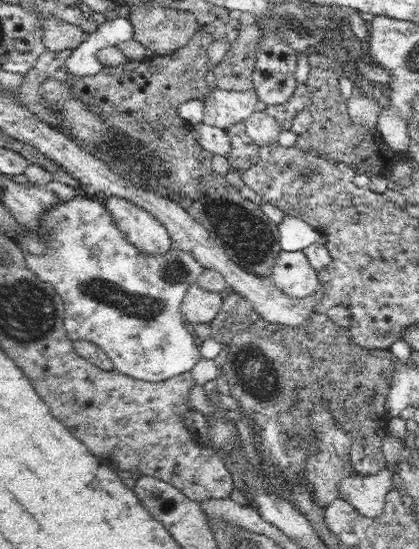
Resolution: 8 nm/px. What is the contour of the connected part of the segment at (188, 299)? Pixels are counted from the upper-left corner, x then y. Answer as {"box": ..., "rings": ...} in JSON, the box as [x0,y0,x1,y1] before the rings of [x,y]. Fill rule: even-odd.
{"box":[181,282,223,324],"rings":[[[197,282],[188,286],[187,293],[183,296],[181,311],[184,320],[190,324],[211,323],[218,314],[223,298],[220,292],[212,293],[199,288]]]}

